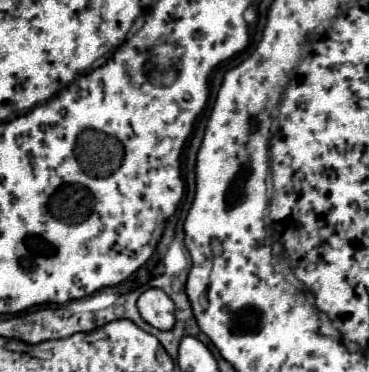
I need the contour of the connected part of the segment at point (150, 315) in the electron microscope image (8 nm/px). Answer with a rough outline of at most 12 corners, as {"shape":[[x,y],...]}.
{"shape":[[150,288],[138,298],[142,318],[158,330],[172,330],[174,302]]}

